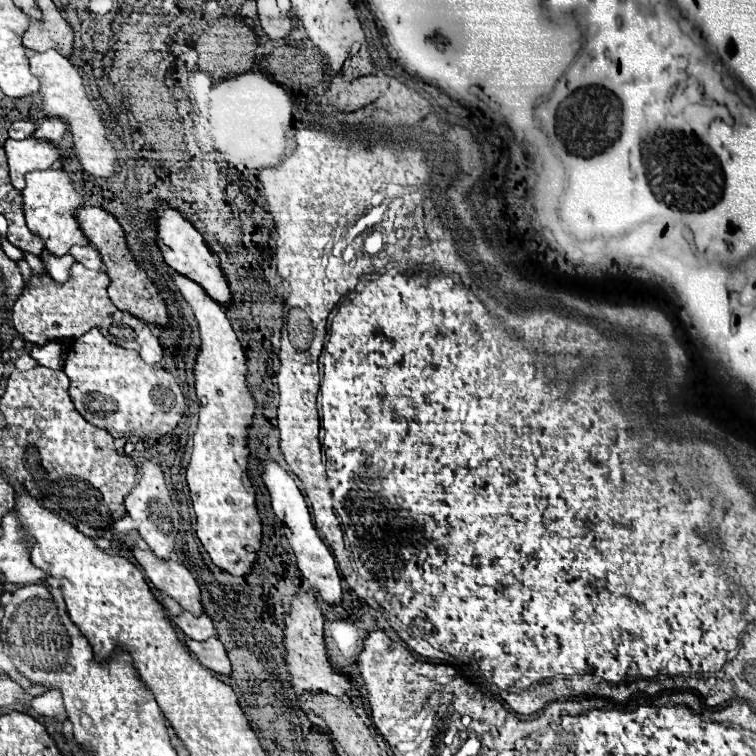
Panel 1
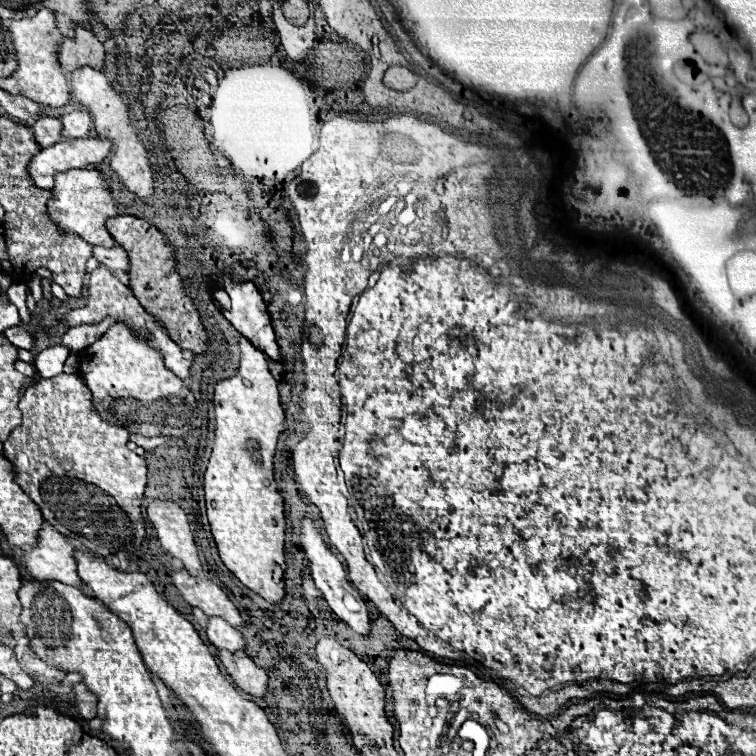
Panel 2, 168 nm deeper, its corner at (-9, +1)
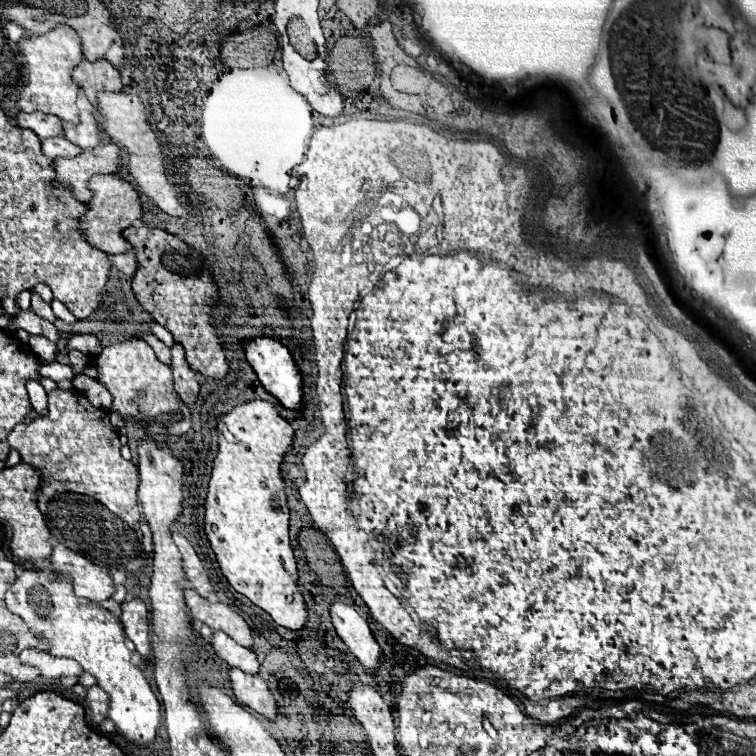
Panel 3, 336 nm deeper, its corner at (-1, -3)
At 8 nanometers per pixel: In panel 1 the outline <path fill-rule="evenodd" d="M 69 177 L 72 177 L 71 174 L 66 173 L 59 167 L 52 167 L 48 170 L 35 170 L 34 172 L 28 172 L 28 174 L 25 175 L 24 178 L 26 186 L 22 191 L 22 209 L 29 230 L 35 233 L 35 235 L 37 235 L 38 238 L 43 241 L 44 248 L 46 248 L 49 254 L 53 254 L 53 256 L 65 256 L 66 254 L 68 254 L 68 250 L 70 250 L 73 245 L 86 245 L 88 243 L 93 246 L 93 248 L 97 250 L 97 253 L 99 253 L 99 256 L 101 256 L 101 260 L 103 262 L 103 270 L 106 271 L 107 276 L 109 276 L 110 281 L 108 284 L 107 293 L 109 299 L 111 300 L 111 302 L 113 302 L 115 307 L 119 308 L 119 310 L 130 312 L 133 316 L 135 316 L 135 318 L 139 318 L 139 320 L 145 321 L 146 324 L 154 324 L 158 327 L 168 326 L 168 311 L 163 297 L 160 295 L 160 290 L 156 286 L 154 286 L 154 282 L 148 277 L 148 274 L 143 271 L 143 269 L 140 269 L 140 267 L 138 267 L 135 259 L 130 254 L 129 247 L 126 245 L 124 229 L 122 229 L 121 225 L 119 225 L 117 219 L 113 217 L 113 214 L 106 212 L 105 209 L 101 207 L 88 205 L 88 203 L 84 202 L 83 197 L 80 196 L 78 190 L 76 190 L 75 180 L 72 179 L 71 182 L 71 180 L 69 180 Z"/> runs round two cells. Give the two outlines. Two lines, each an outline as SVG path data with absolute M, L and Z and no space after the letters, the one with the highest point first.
M59 167L35 170L25 175L26 186L22 191L22 209L29 230L43 241L44 248L53 256L65 256L73 245L86 245L87 238L75 221L75 211L84 206L83 197L75 187L71 174Z
M88 205L77 208L74 214L77 225L93 246L103 262L103 270L109 276L107 293L109 299L119 310L130 312L135 318L143 320L146 324L154 324L158 327L168 326L168 311L160 290L154 286L154 282L148 274L140 269L135 259L130 254L126 245L124 229L113 214L97 206Z

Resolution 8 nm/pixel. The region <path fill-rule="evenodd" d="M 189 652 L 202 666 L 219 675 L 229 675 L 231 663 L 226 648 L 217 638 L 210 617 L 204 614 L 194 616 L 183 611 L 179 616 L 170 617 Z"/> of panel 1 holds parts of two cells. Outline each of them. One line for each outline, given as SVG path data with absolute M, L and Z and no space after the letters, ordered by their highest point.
M183 611L179 616L170 617L170 619L183 638L205 641L216 636L215 627L205 613L194 616L190 612Z
M217 636L205 641L196 641L192 638L183 638L189 652L199 660L202 666L219 675L229 675L231 663L227 656L226 648Z

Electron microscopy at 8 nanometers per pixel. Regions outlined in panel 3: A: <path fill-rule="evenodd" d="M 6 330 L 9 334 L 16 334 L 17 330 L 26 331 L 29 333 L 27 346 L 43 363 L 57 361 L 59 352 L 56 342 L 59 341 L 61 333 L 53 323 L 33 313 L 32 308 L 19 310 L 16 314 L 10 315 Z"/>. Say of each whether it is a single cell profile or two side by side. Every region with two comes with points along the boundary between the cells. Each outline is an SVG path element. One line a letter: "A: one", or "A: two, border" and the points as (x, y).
A: two, border (29, 334), (42, 334), (55, 343)

